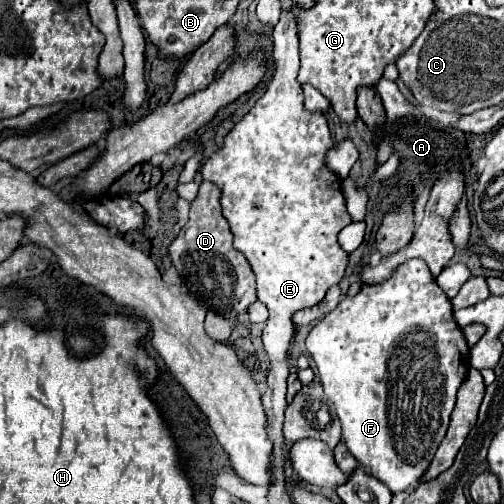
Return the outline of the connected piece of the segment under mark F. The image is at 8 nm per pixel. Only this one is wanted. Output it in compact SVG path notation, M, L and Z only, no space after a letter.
M413 258L407 264L401 264L401 268L397 268L397 272L389 280L385 280L381 284L373 284L373 286L363 286L357 296L341 300L339 306L333 312L329 312L321 322L315 324L315 328L309 332L309 336L305 340L305 346L307 346L307 352L311 354L311 358L317 364L323 390L325 390L327 398L333 402L335 412L337 412L337 416L341 420L343 440L345 440L349 452L359 462L359 466L367 468L393 494L403 492L409 486L421 484L421 476L425 474L425 468L429 468L429 464L431 464L441 440L445 438L445 432L449 428L449 418L451 418L451 412L455 408L457 390L459 390L461 382L465 380L465 376L469 372L469 346L467 346L467 340L463 336L463 330L459 328L459 324L453 318L453 306L451 306L447 294L435 284L427 264L423 260L419 260L419 258Z

